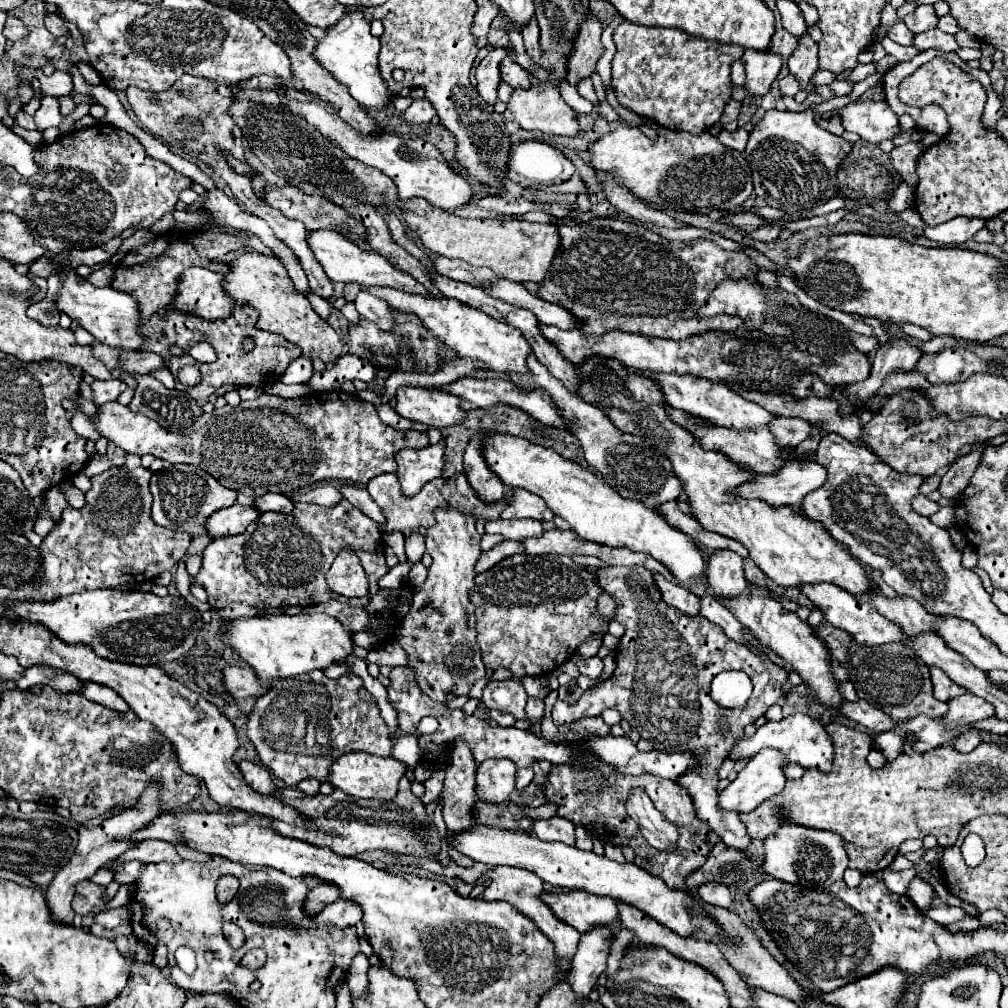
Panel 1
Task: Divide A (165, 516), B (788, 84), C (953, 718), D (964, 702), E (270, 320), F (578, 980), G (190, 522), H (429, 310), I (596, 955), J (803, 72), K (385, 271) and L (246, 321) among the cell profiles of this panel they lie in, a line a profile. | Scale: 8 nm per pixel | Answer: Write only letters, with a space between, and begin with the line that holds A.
A G
B
C D
E
F I
H
J
K
L

